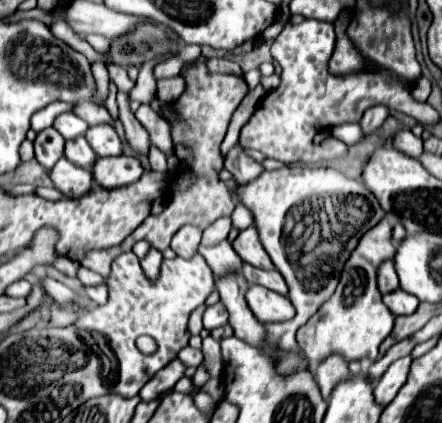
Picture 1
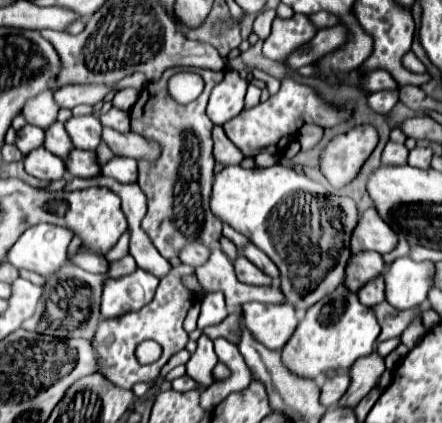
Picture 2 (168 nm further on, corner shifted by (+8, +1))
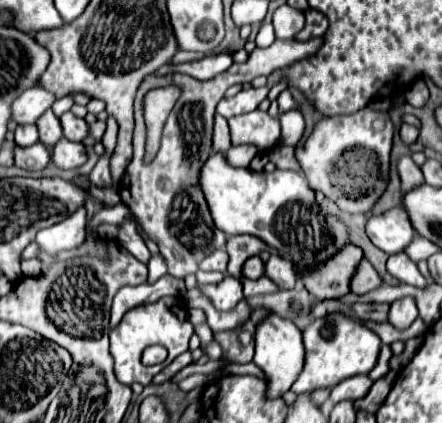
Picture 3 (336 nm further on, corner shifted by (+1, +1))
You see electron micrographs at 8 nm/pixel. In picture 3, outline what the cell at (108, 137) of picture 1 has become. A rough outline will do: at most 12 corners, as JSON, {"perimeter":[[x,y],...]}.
{"perimeter":[[71,112],[59,116],[63,136],[81,142],[87,136],[87,122]]}

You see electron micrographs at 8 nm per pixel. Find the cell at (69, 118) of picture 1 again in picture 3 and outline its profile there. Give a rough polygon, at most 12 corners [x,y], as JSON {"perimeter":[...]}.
{"perimeter":[[41,86],[27,88],[11,104],[11,120],[35,124],[55,96]]}

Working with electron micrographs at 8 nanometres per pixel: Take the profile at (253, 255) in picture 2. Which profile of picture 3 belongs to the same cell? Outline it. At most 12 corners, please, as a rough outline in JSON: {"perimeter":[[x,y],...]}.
{"perimeter":[[271,256],[265,264],[269,276],[279,288],[297,284],[293,264]]}

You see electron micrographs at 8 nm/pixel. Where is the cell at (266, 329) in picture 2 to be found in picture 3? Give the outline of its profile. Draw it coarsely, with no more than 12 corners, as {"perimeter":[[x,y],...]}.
{"perimeter":[[269,314],[253,362],[267,398],[281,398],[303,368],[299,328]]}

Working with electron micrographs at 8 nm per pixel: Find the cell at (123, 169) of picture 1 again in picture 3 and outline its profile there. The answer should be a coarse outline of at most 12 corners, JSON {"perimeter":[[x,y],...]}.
{"perimeter":[[67,138],[51,148],[59,168],[79,168],[87,160],[85,148]]}

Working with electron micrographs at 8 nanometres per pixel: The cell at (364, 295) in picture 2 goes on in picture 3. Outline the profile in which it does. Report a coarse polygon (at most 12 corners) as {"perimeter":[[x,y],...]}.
{"perimeter":[[363,258],[355,276],[351,292],[367,294],[381,286],[379,274],[371,262]]}

